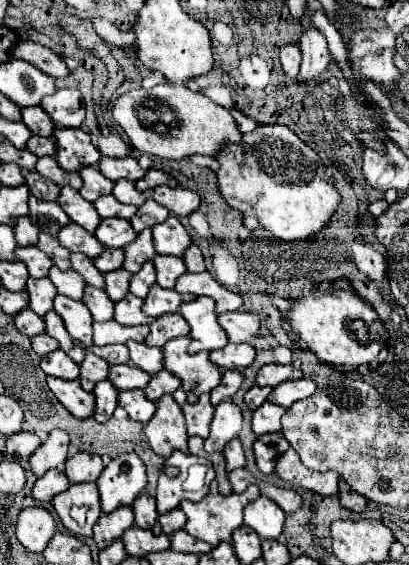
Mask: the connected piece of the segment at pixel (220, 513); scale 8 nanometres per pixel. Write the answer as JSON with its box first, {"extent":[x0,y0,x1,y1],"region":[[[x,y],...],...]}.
{"extent":[180,481,260,545],"region":[[[212,481],[204,499],[200,499],[198,503],[194,503],[194,501],[182,501],[180,503],[180,509],[188,517],[188,521],[184,525],[184,531],[190,533],[190,535],[194,535],[196,539],[202,539],[202,541],[210,543],[210,545],[216,545],[220,541],[232,541],[232,533],[238,527],[242,527],[242,511],[244,511],[244,507],[248,503],[256,501],[258,497],[260,497],[260,491],[258,491],[256,485],[248,485],[246,491],[242,491],[240,495],[238,493],[232,493],[232,495],[222,497],[218,493],[218,483]]]}

